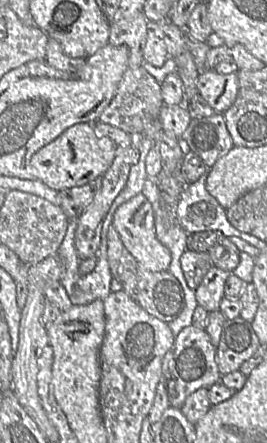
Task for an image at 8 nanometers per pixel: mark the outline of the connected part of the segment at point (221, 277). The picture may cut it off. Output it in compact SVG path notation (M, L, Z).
M212 267L194 290L198 306L208 312L219 310L221 300L225 297L225 282L231 274L232 272Z

